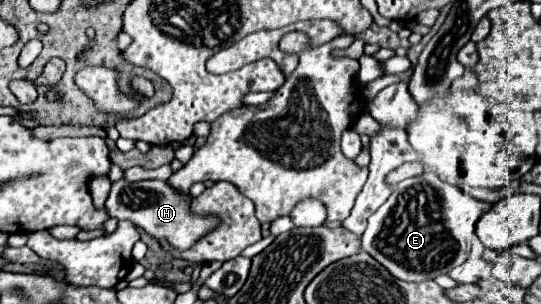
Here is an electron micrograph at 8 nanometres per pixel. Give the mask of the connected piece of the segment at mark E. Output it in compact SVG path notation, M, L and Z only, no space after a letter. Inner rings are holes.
M436 173L404 179L394 185L390 199L368 219L362 249L402 281L434 279L466 261L476 221L488 207L492 203L466 195Z

